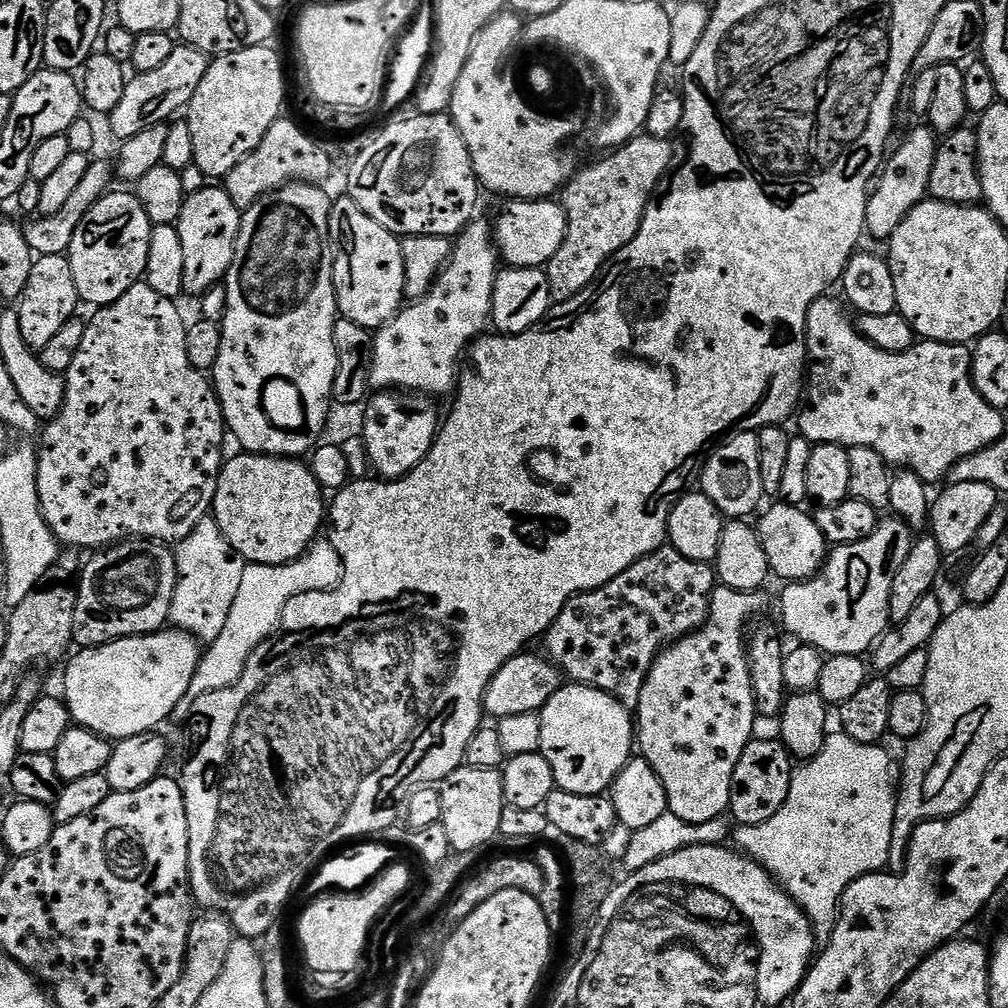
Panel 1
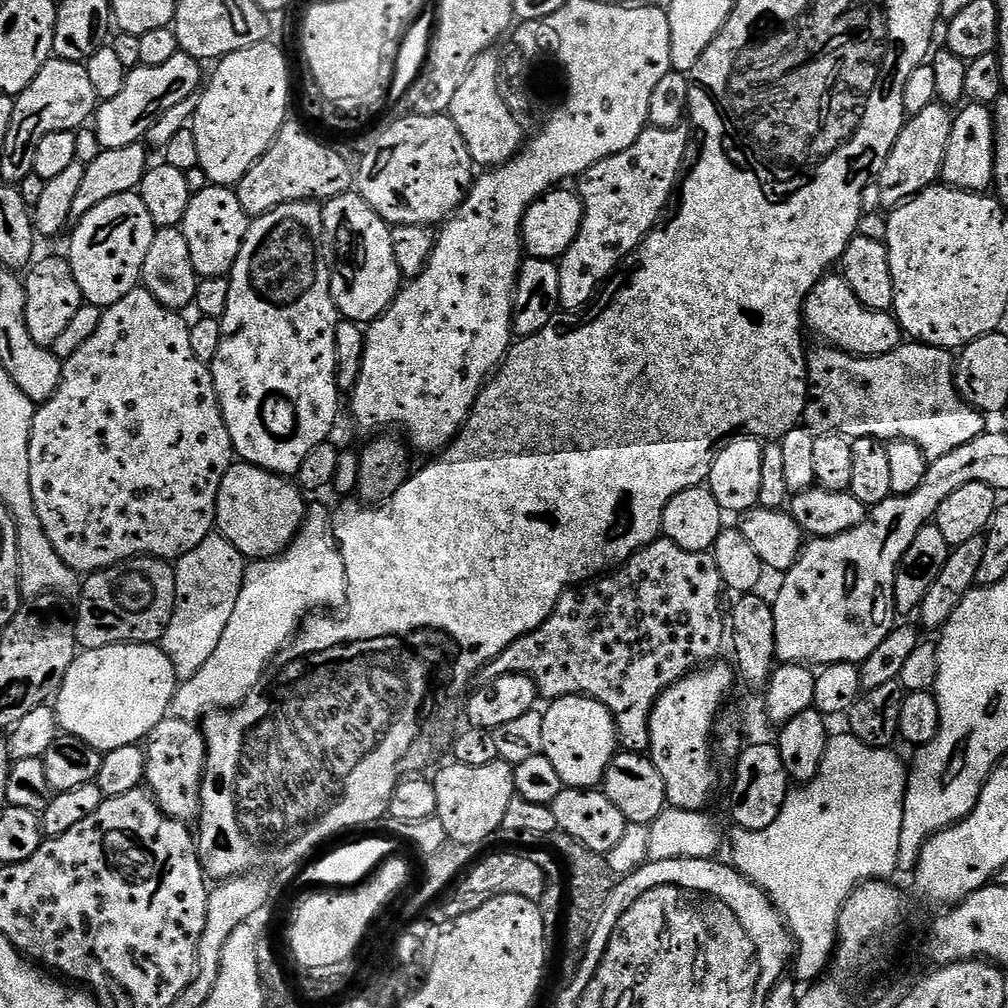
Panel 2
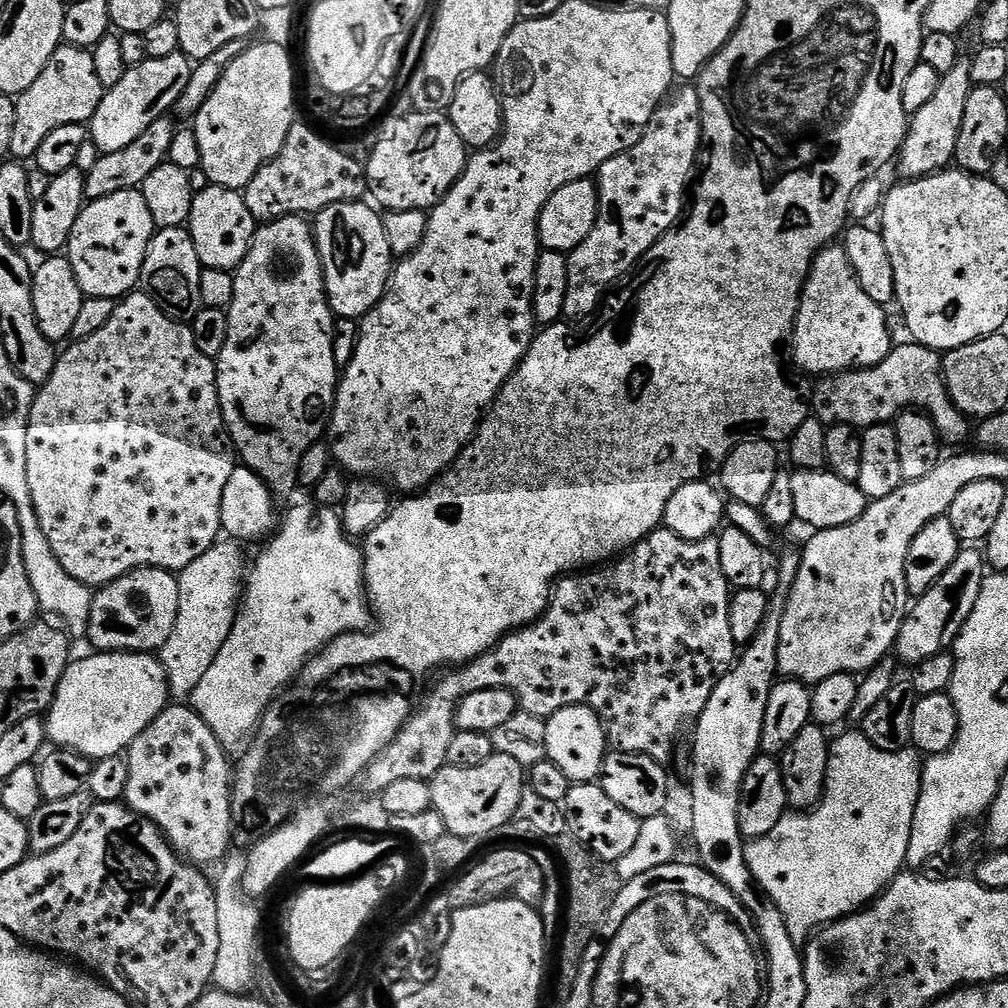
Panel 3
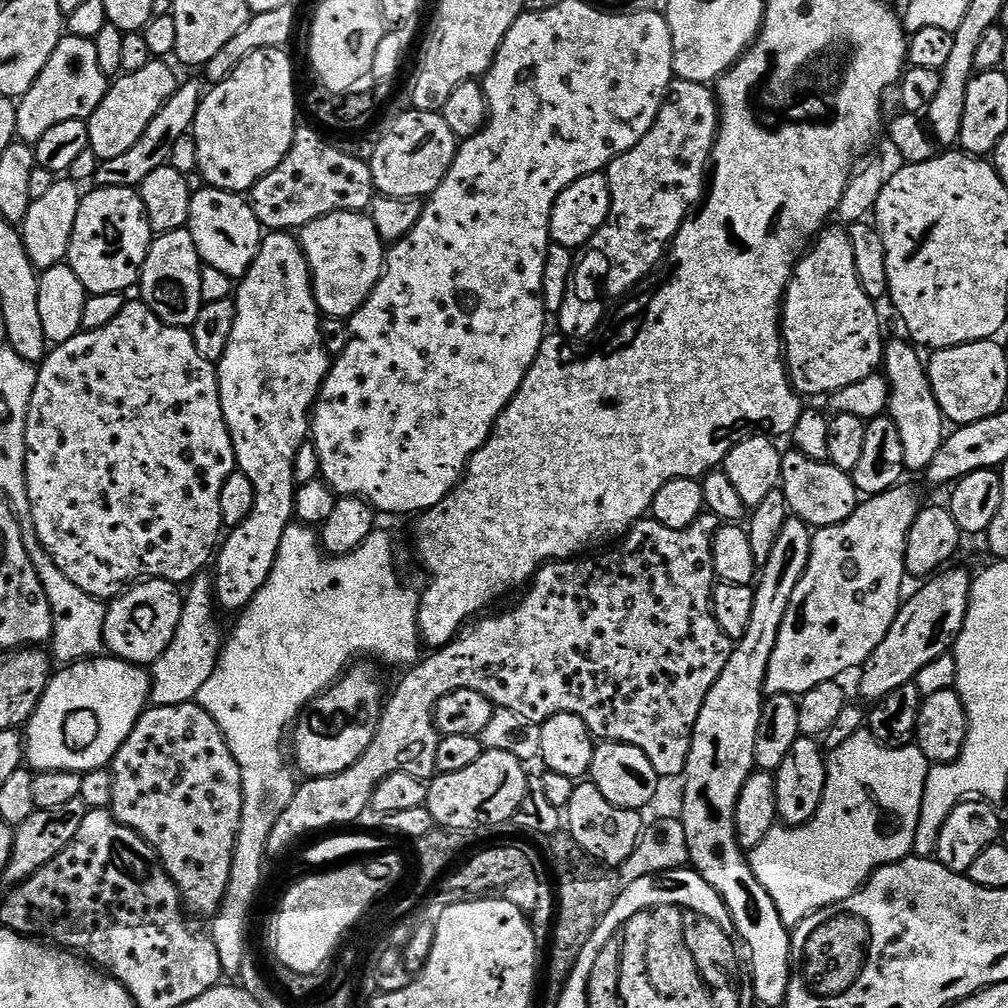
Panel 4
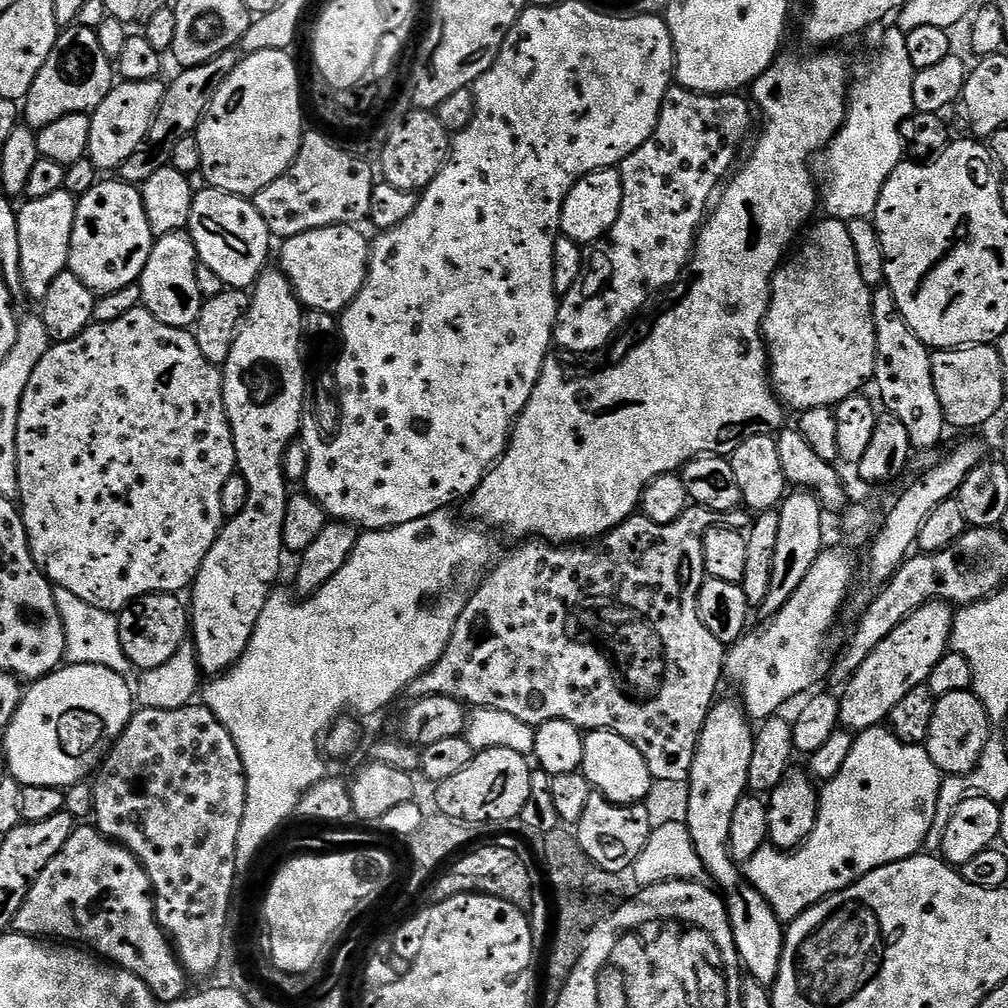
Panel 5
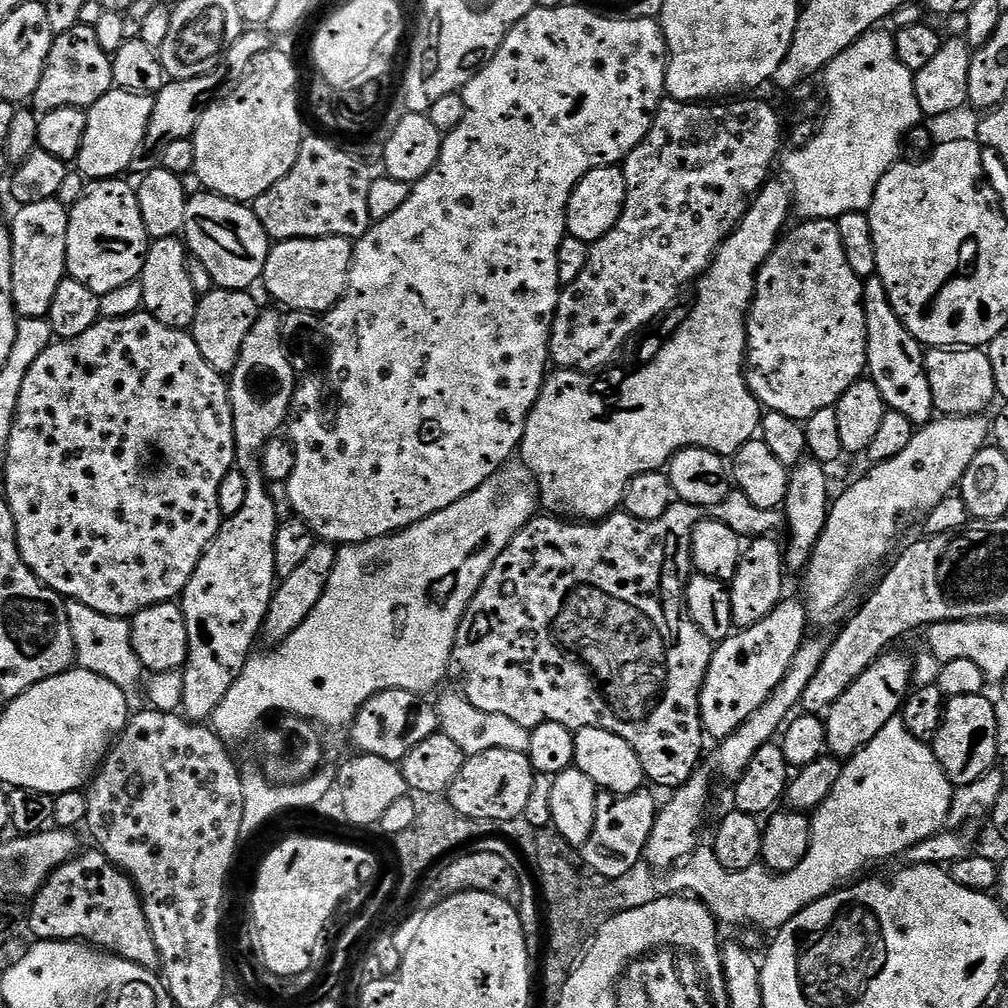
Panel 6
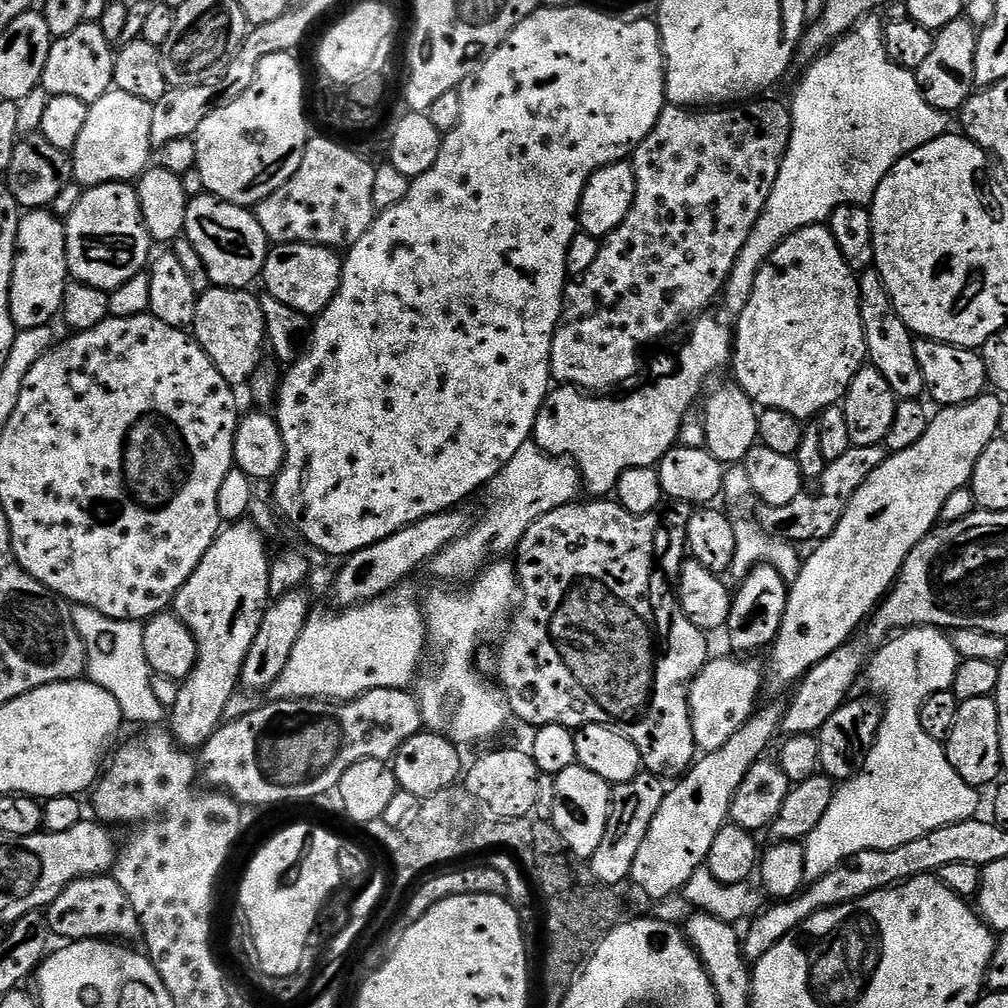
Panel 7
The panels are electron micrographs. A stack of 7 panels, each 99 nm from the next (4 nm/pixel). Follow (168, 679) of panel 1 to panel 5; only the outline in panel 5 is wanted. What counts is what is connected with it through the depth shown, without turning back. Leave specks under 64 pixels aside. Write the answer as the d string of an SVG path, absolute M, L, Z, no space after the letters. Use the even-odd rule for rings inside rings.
M68 664L61 666L48 676L42 677L31 685L32 688L23 693L18 710L14 714L14 718L8 723L6 731L3 733L4 740L2 746L6 750L6 758L8 759L8 770L11 776L24 786L50 786L51 788L58 788L67 790L73 784L79 784L87 781L89 777L97 771L98 765L103 761L104 757L108 755L108 749L115 744L116 739L122 734L122 730L130 722L132 713L134 711L134 688L130 683L129 677L123 672L115 672L106 666L90 666L89 664Z

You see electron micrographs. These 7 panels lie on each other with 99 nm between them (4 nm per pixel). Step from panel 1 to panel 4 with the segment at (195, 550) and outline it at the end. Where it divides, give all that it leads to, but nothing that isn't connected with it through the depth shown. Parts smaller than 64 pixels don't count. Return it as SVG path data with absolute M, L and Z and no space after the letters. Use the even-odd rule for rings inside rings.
M208 574L197 576L187 585L183 598L184 609L182 618L178 618L178 630L174 630L170 646L166 646L163 654L150 665L152 681L150 700L158 708L193 703L198 690L202 690L206 678L214 674L214 666L220 657L222 632L220 636L220 624L216 621L218 608L214 603L213 577Z

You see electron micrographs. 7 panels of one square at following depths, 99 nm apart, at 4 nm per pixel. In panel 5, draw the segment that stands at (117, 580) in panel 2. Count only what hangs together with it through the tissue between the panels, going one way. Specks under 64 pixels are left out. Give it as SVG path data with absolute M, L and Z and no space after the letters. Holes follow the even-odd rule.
M155 592L153 596L144 596L140 600L135 600L119 613L122 650L126 652L126 658L133 669L146 672L154 670L162 666L162 662L170 662L170 658L174 658L174 654L185 647L186 637L190 632L190 612L185 601L183 604L180 599L179 595L170 592Z

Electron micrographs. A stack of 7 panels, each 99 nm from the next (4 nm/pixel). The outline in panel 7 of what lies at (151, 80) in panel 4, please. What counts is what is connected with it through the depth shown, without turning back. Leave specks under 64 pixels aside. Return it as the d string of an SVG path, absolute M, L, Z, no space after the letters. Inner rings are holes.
M110 90L102 98L95 100L86 114L86 126L82 126L82 134L78 134L78 142L70 152L75 183L90 189L100 184L132 182L143 176L150 164L148 159L151 156L153 159L154 156L150 142L150 121L153 118L152 104L142 98L134 98L134 94Z

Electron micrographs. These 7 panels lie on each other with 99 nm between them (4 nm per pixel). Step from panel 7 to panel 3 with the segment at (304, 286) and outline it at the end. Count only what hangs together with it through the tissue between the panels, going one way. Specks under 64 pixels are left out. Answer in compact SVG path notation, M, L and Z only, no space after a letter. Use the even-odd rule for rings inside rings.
M347 200L331 204L314 216L316 249L324 271L324 293L333 313L345 320L364 317L379 302L388 288L388 277L394 267L386 230L382 230L384 217L371 203L364 203Z

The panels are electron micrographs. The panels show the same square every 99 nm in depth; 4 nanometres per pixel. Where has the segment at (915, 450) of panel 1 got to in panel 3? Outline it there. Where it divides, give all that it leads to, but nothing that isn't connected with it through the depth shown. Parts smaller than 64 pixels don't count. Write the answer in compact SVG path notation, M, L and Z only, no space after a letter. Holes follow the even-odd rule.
M915 342L897 343L892 353L878 366L858 368L854 372L838 372L815 381L816 389L810 392L810 412L826 426L848 424L863 430L875 424L895 421L902 412L913 408L931 420L936 433L945 445L960 444L969 439L969 417L960 413L950 398L941 372L942 356L932 348Z

